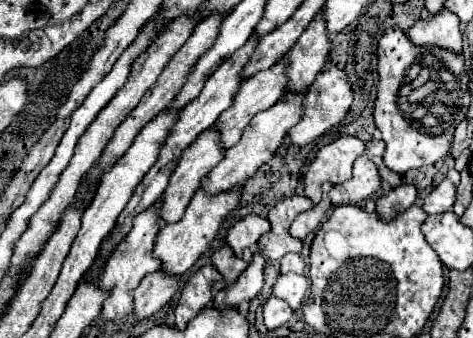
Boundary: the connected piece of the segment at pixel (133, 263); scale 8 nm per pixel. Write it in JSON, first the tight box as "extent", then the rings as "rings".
{"extent":[98,203,162,321],"rings":[[[158,203],[154,207],[148,207],[146,211],[138,213],[132,225],[132,231],[126,235],[126,239],[116,247],[116,251],[110,255],[110,259],[104,265],[102,277],[98,279],[100,289],[108,291],[108,299],[102,303],[102,311],[98,315],[98,319],[102,321],[116,321],[120,317],[126,317],[128,313],[132,313],[132,299],[130,299],[130,291],[134,287],[140,285],[140,281],[148,275],[158,271],[158,259],[152,259],[152,247],[154,247],[154,239],[162,227],[162,219],[158,217]]]}

